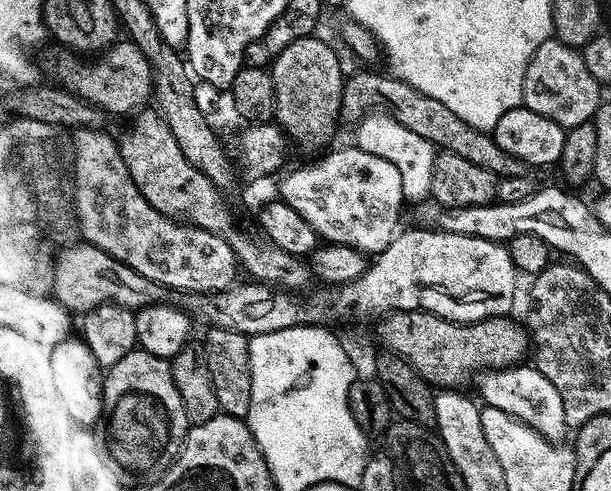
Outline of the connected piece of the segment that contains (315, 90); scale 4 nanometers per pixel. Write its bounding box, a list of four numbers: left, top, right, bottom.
[270,34,346,152]

